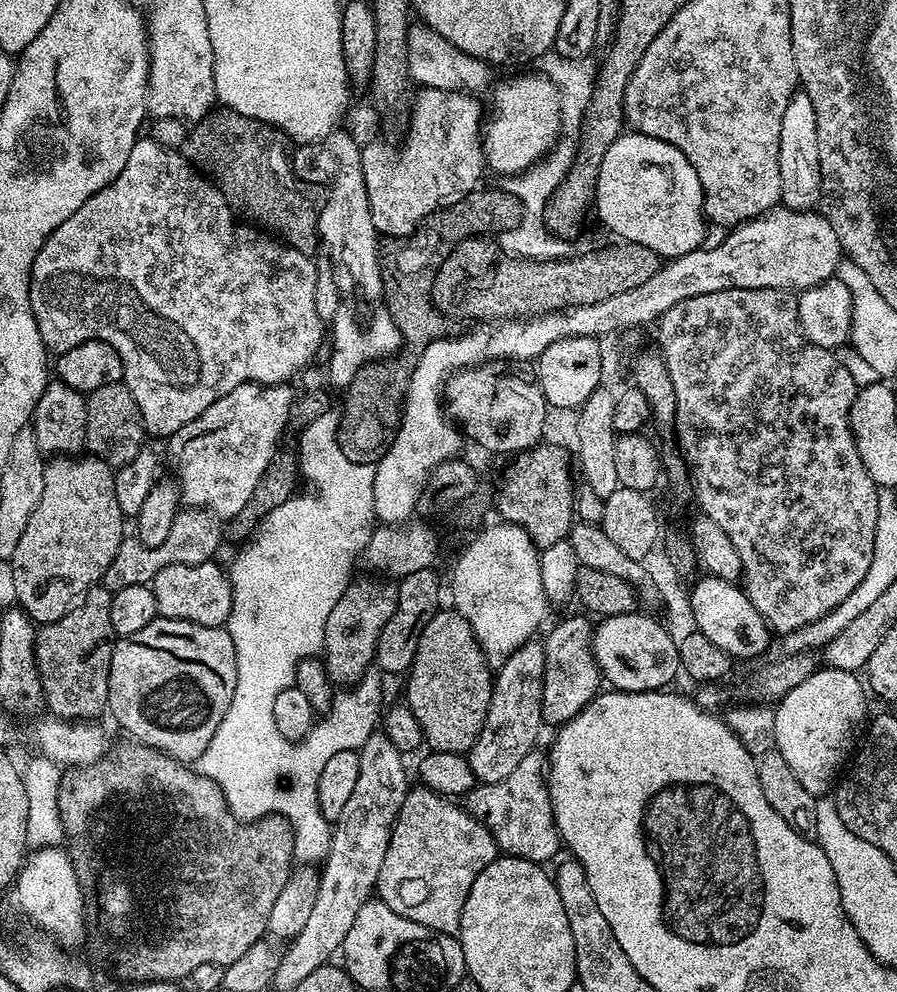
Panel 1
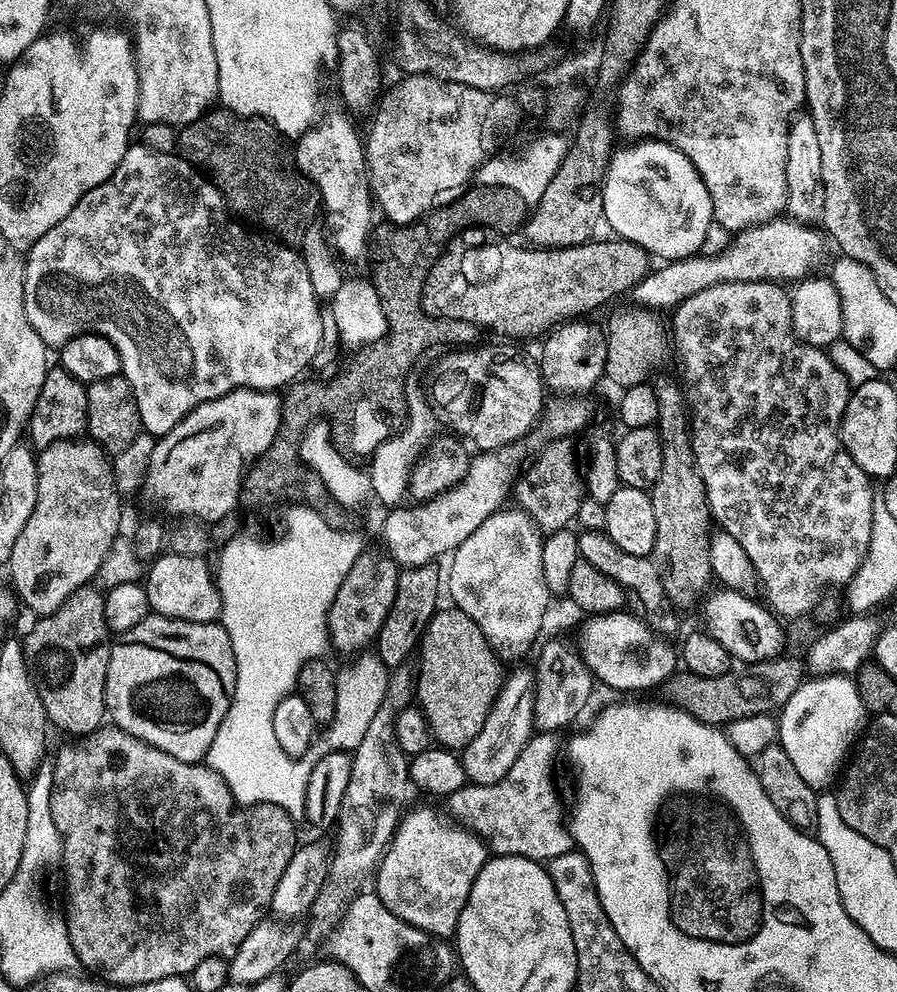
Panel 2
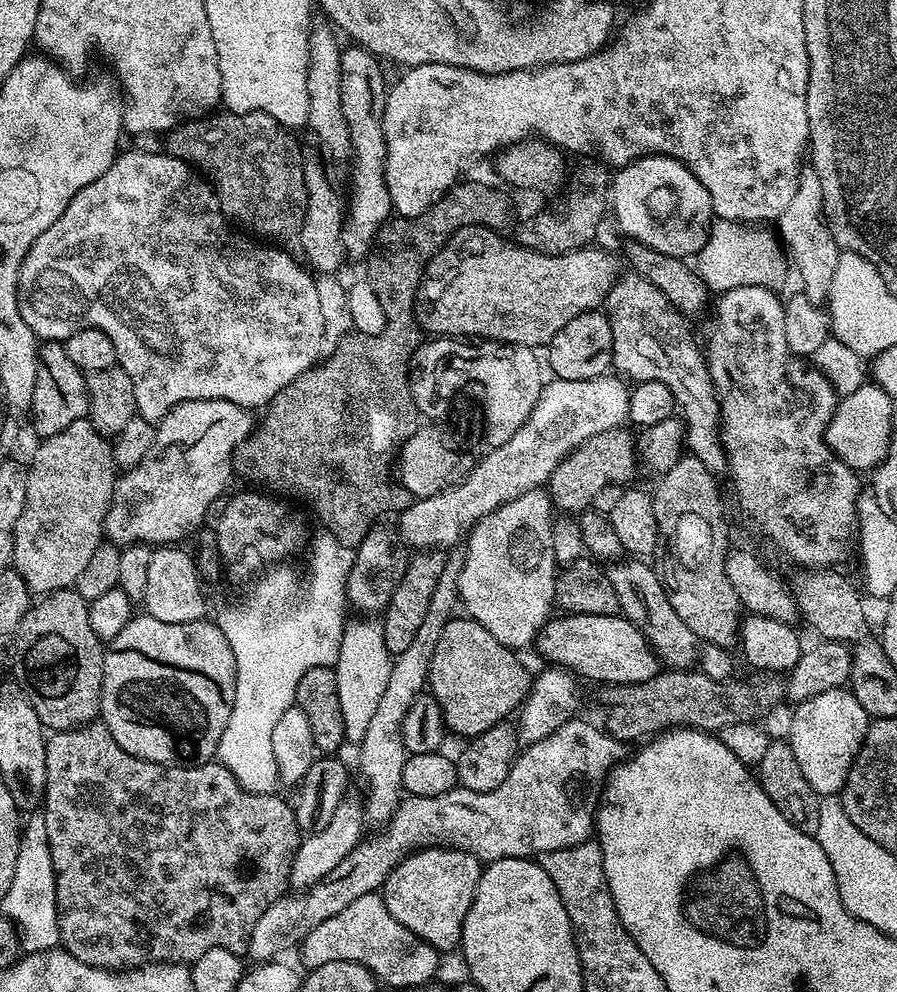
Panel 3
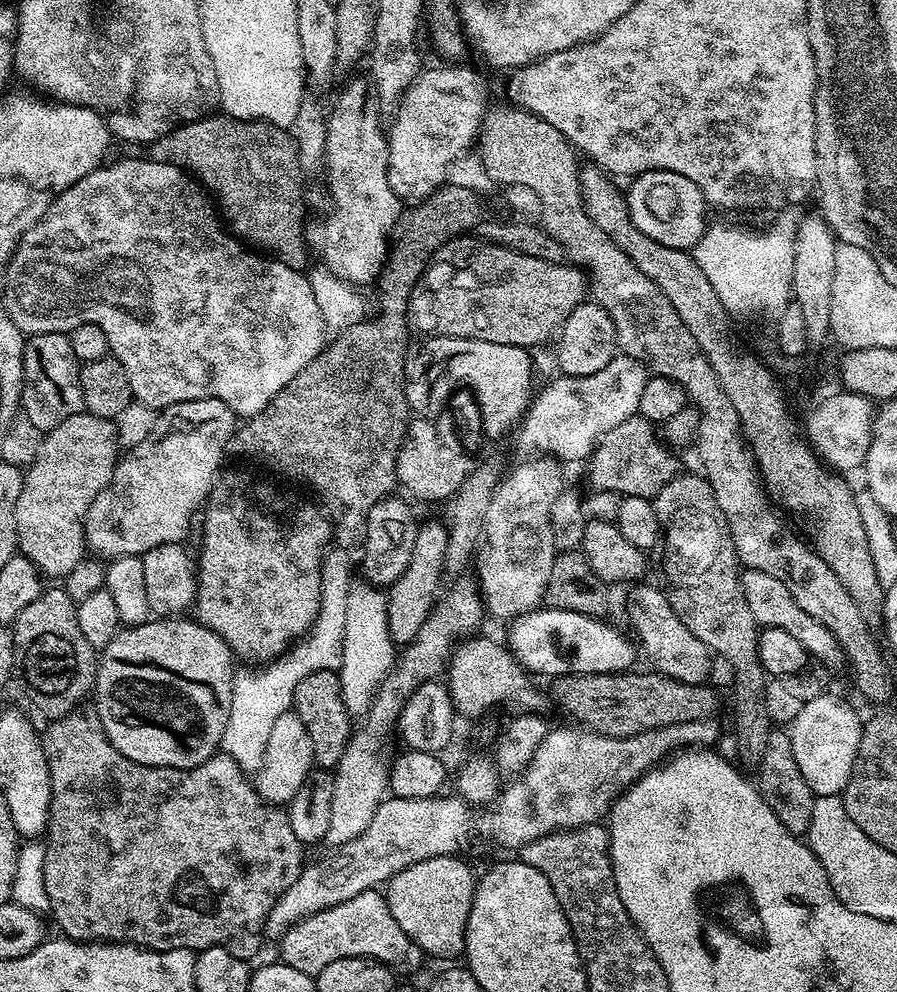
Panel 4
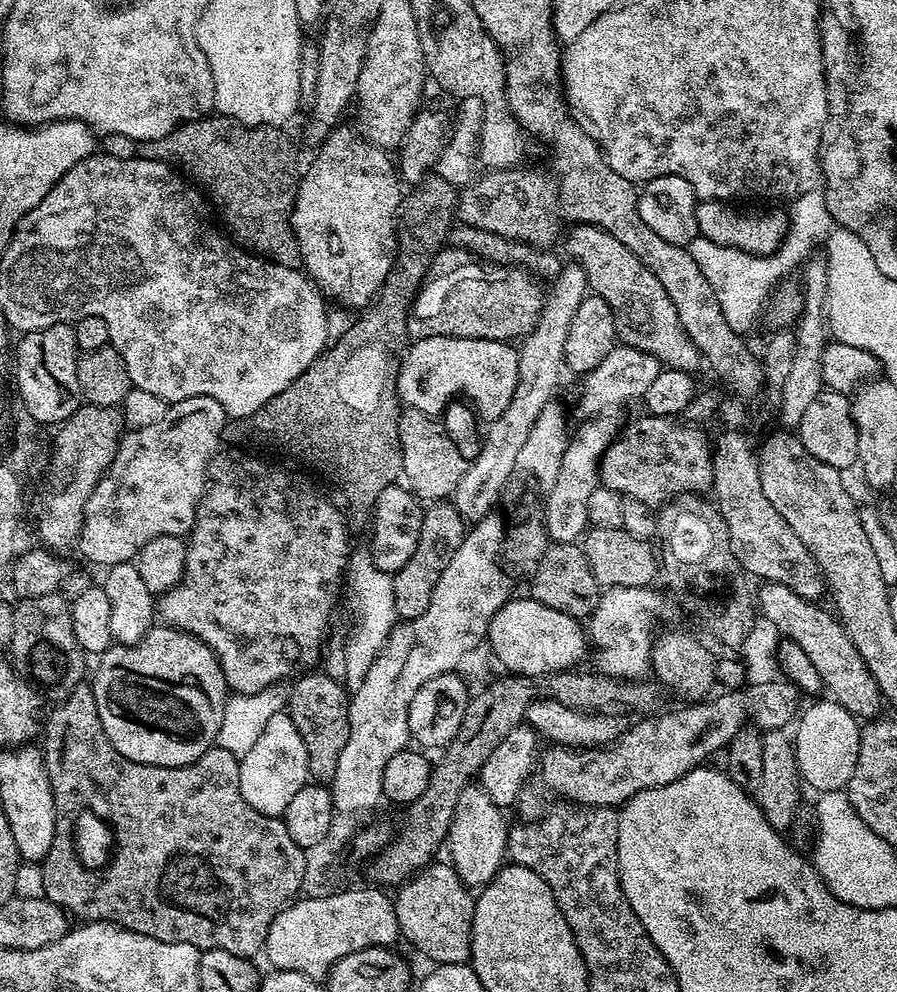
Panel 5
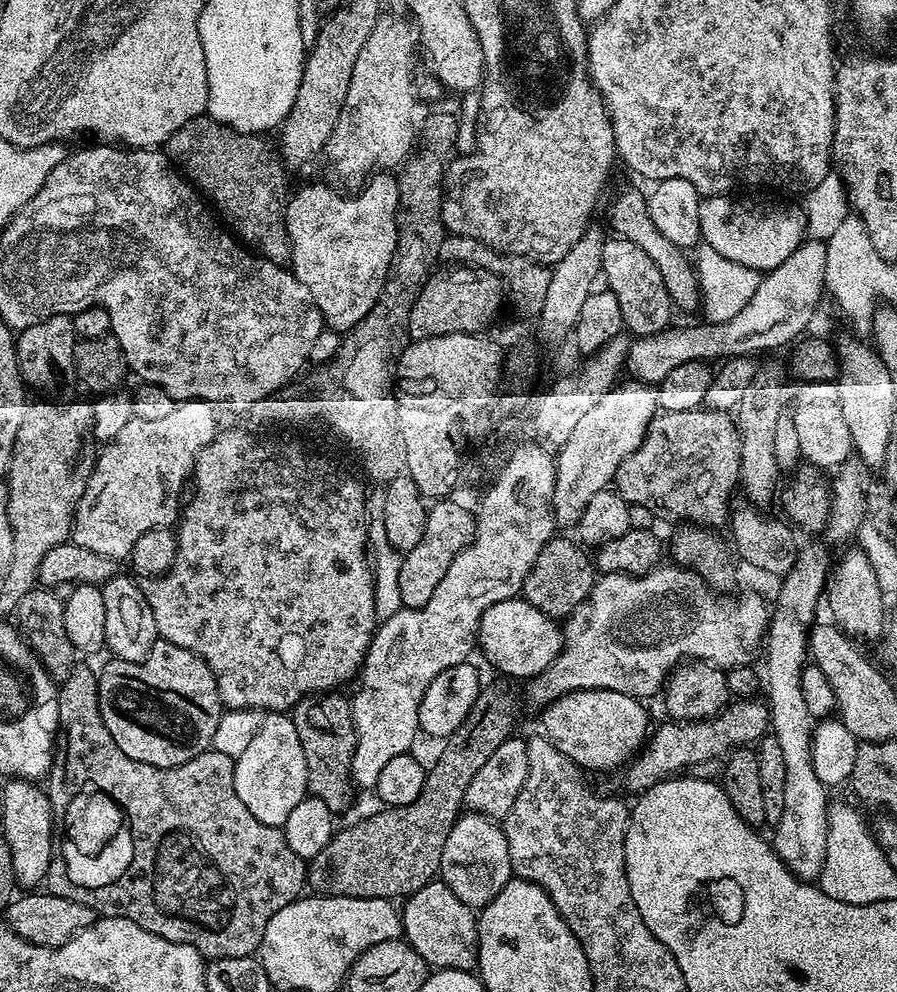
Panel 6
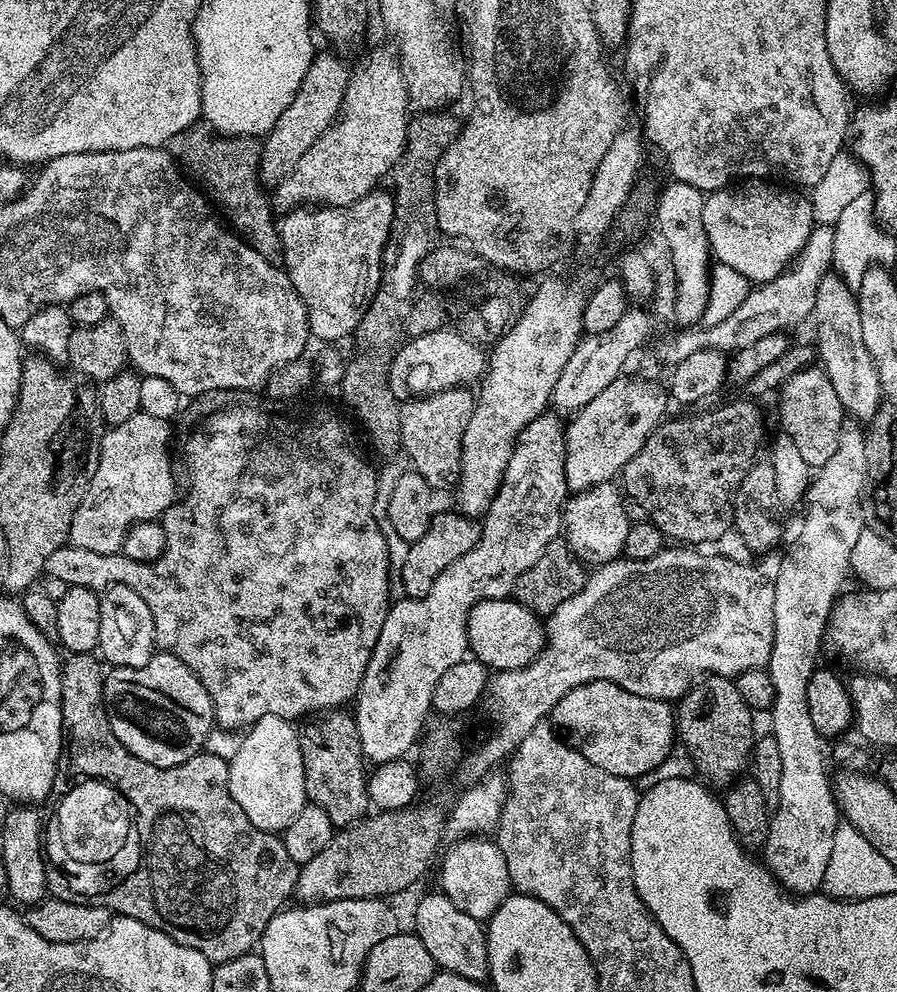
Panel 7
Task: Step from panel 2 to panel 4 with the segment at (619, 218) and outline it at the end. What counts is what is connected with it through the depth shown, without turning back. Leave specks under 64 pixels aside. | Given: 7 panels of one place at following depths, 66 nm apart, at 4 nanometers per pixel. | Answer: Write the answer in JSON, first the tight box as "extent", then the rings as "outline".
{"extent":[626,172,706,250],"outline":[[[643,172],[629,184],[632,185],[628,192],[626,188],[628,213],[634,226],[638,226],[646,238],[654,238],[654,242],[662,242],[662,246],[685,250],[693,248],[698,238],[702,238],[706,227],[706,205],[703,194],[694,182],[690,182],[690,178],[682,178],[682,174],[673,172]]]}

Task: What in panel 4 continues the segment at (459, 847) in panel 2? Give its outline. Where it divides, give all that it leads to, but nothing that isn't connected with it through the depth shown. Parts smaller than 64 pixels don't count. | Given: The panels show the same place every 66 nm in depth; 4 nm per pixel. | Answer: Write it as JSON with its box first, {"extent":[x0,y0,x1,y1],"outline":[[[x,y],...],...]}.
{"extent":[386,855,478,960],"outline":[[[459,855],[455,856],[435,856],[434,858],[426,858],[422,862],[414,862],[410,866],[406,866],[406,870],[395,872],[386,885],[386,895],[388,898],[388,905],[390,906],[390,914],[394,914],[394,922],[398,922],[398,926],[402,926],[402,930],[406,930],[408,937],[417,944],[417,946],[424,951],[425,957],[432,958],[437,956],[440,960],[452,960],[463,957],[464,943],[466,942],[466,922],[470,918],[470,906],[474,902],[474,894],[476,893],[476,881],[478,879],[477,873],[472,873],[472,868],[466,861],[460,860]]]}

